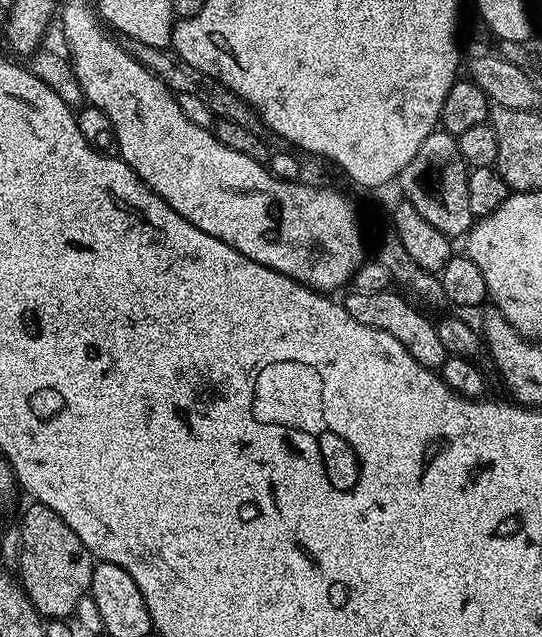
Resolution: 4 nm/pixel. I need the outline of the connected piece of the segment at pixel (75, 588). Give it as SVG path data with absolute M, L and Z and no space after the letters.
M37 503L22 513L22 523L16 538L18 551L17 572L22 572L20 584L25 589L28 599L33 603L34 610L42 619L66 619L73 614L77 603L87 596L92 583L92 571L96 559L80 543L80 535L56 515L48 507Z

